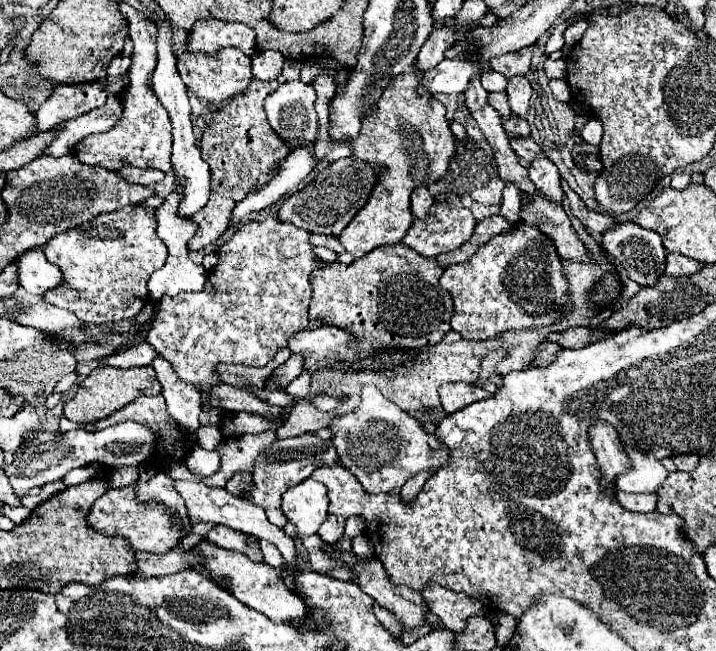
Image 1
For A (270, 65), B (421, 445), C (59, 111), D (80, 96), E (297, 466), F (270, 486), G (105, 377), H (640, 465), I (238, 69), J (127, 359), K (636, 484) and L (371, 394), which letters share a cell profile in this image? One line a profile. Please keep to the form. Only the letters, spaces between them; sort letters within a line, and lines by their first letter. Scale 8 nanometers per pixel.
A
B L
C D
E F
G
H K
I
J

